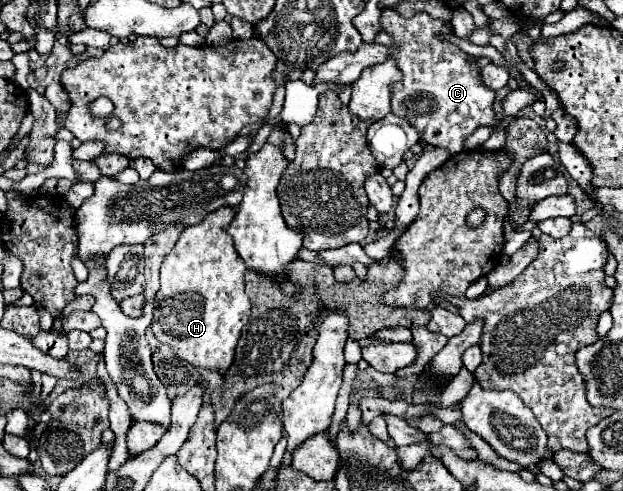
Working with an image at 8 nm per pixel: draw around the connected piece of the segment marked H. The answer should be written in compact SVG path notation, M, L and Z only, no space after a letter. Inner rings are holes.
M223 206L205 216L203 222L187 226L183 230L175 248L167 254L167 258L161 264L161 288L157 292L155 318L151 322L157 340L169 344L179 358L185 358L193 366L209 368L219 374L227 370L233 362L241 328L247 324L251 314L251 302L245 296L245 262L239 258L233 246L233 238L227 234L227 226L233 218L235 210Z

